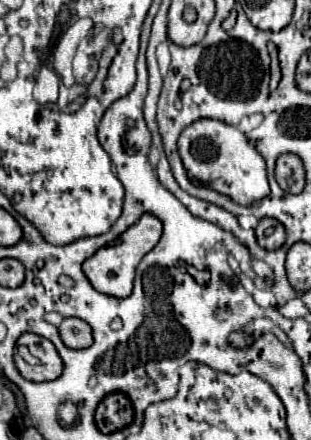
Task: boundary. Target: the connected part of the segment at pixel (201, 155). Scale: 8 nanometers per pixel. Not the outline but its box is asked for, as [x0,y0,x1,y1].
[178,119,268,205]

